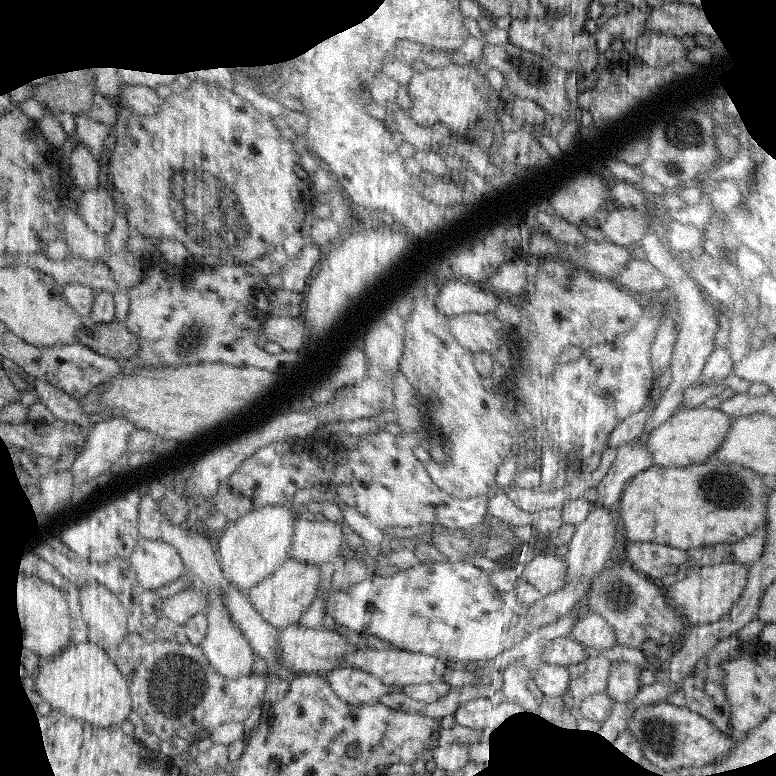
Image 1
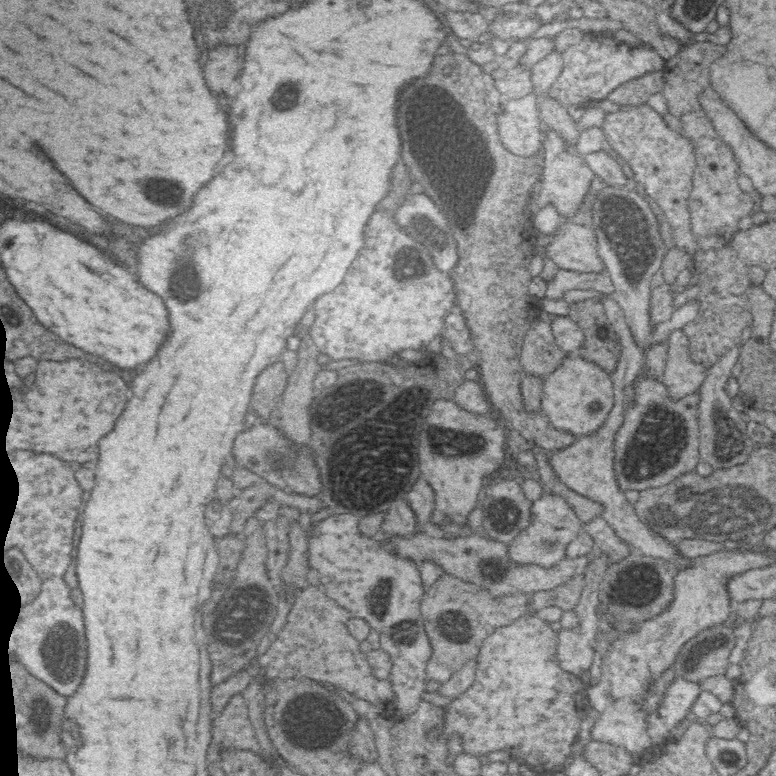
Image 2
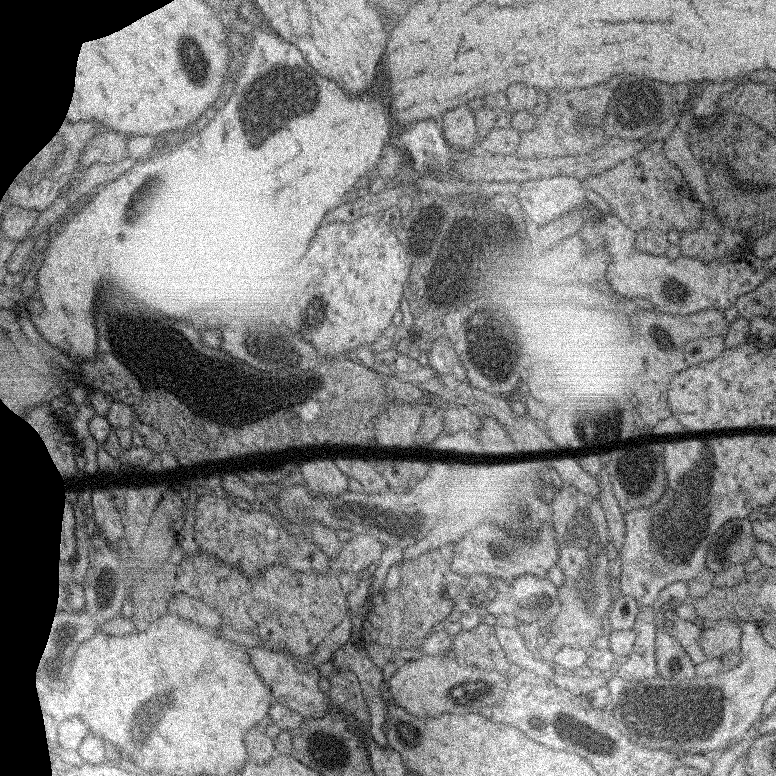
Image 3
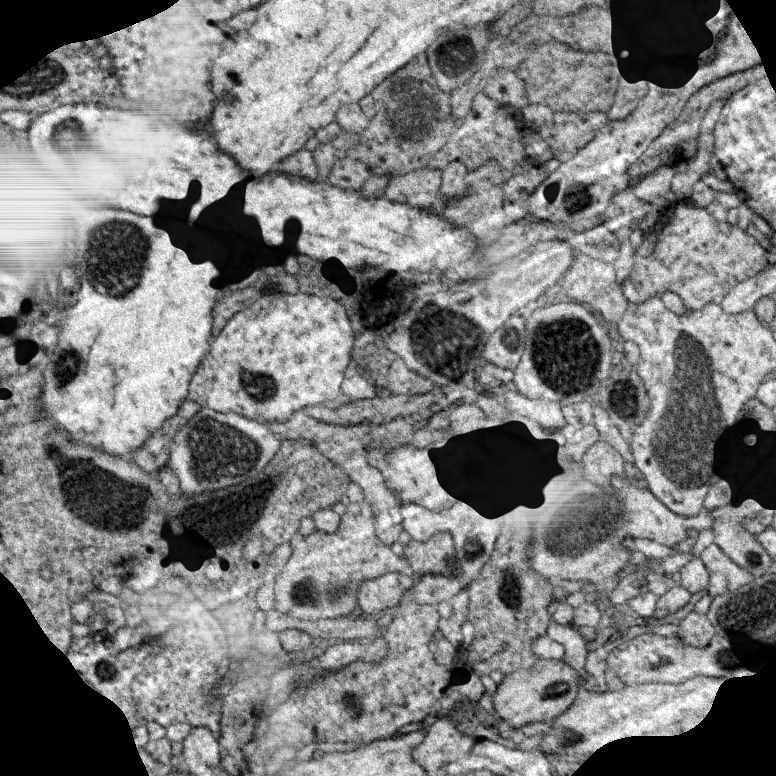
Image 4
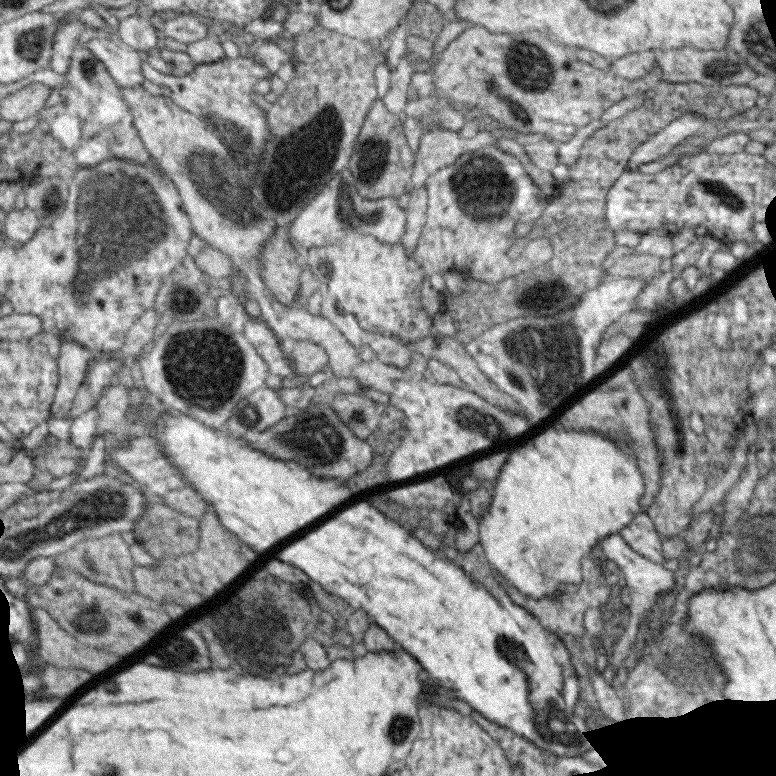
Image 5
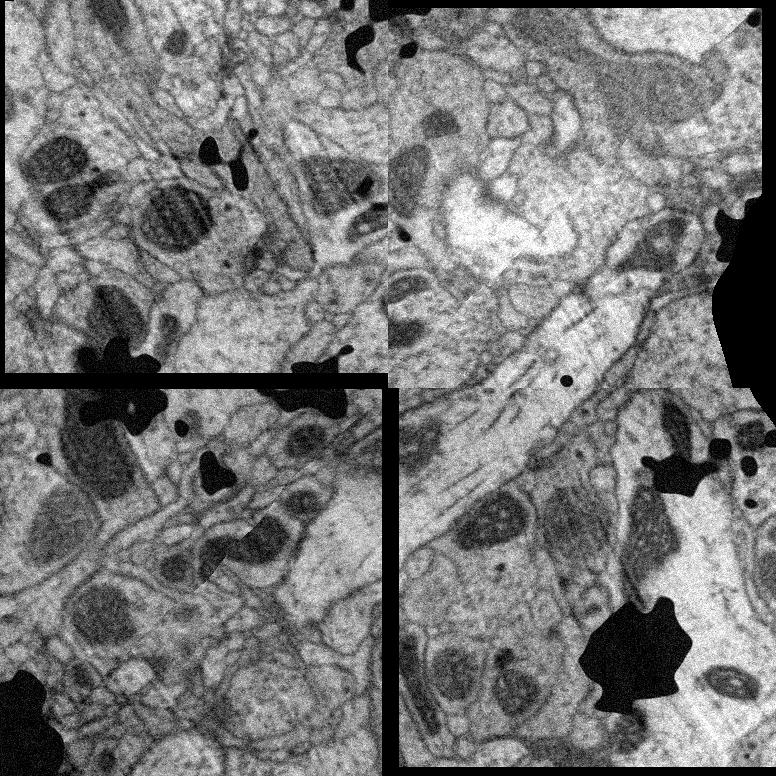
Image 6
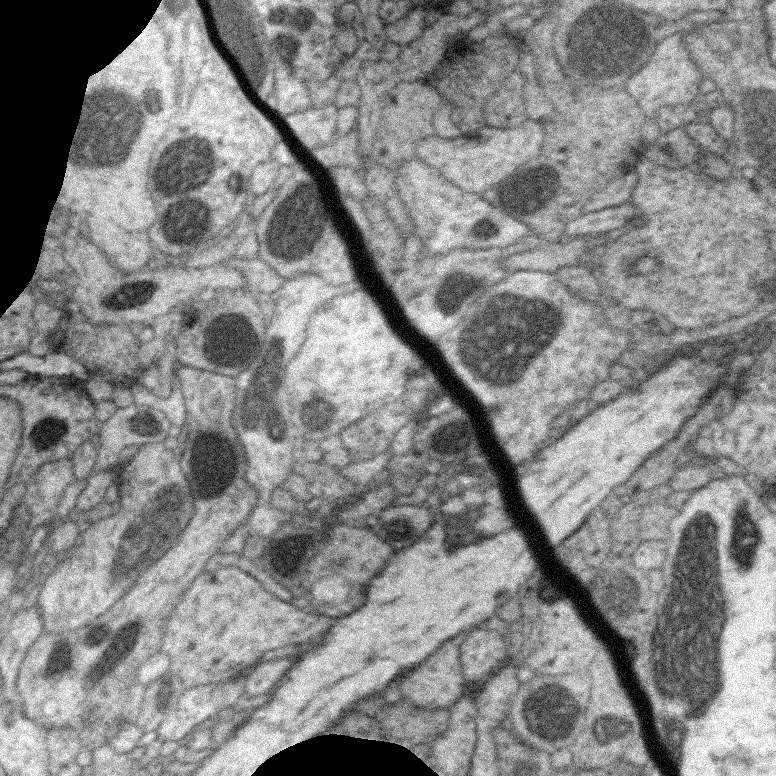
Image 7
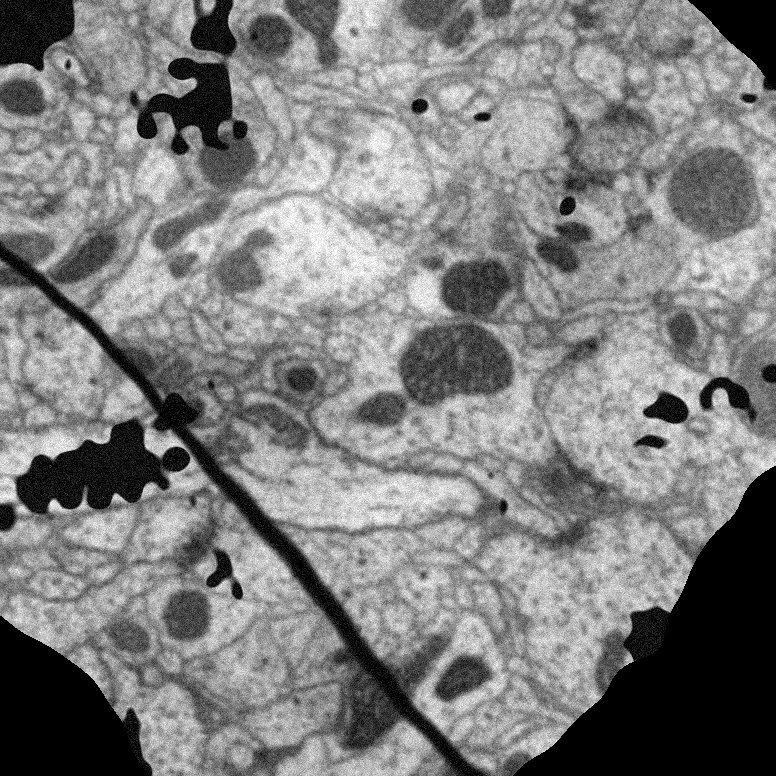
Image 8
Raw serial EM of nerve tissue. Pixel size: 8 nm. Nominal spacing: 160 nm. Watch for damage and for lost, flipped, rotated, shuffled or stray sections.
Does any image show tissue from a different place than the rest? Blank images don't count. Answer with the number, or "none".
1

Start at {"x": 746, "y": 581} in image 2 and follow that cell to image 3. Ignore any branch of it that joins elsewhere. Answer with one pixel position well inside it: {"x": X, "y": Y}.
{"x": 689, "y": 634}

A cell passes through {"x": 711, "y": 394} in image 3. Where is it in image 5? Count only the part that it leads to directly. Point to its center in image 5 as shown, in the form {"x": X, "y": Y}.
{"x": 16, "y": 381}

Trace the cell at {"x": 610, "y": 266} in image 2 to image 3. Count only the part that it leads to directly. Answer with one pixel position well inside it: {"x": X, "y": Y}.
{"x": 396, "y": 520}

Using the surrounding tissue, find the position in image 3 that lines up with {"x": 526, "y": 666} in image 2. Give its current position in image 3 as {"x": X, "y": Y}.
{"x": 711, "y": 402}

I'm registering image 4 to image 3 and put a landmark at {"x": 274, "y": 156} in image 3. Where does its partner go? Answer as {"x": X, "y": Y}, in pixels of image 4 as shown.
{"x": 145, "y": 298}

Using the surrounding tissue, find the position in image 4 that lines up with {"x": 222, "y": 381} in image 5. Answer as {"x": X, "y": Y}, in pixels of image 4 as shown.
{"x": 547, "y": 352}

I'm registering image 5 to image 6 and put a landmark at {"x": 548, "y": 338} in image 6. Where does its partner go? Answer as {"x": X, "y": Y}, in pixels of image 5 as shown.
{"x": 449, "y": 593}

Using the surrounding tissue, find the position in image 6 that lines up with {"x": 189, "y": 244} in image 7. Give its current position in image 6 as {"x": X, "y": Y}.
{"x": 68, "y": 222}

